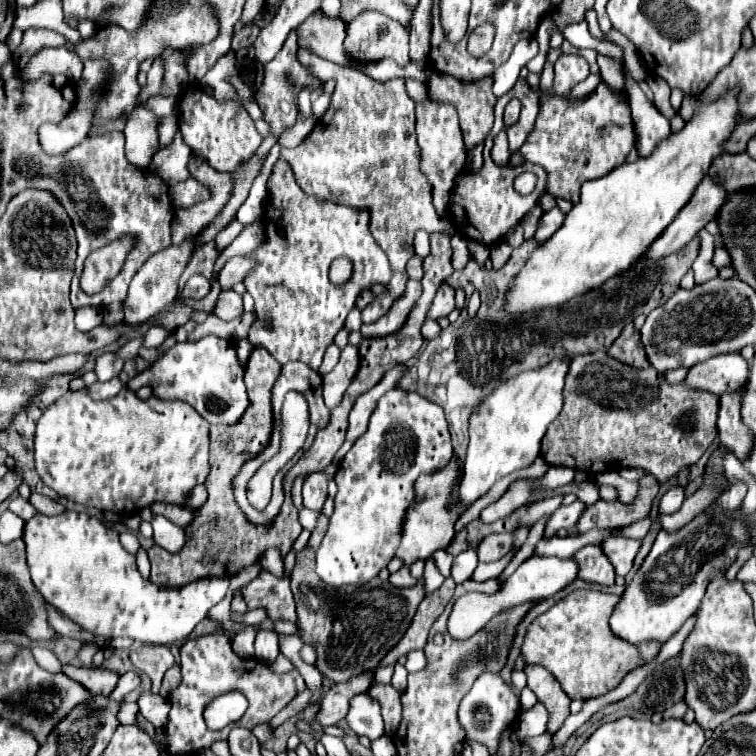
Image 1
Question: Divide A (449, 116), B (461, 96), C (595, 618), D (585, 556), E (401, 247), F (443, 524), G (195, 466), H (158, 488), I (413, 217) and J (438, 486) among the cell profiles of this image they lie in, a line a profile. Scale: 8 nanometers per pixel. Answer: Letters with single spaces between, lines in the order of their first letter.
A
B
C
D
E I
F J
G H

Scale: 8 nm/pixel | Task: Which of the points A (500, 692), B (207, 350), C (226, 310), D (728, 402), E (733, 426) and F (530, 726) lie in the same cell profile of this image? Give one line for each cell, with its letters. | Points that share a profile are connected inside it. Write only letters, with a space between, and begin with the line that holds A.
A
B
C
D E
F

